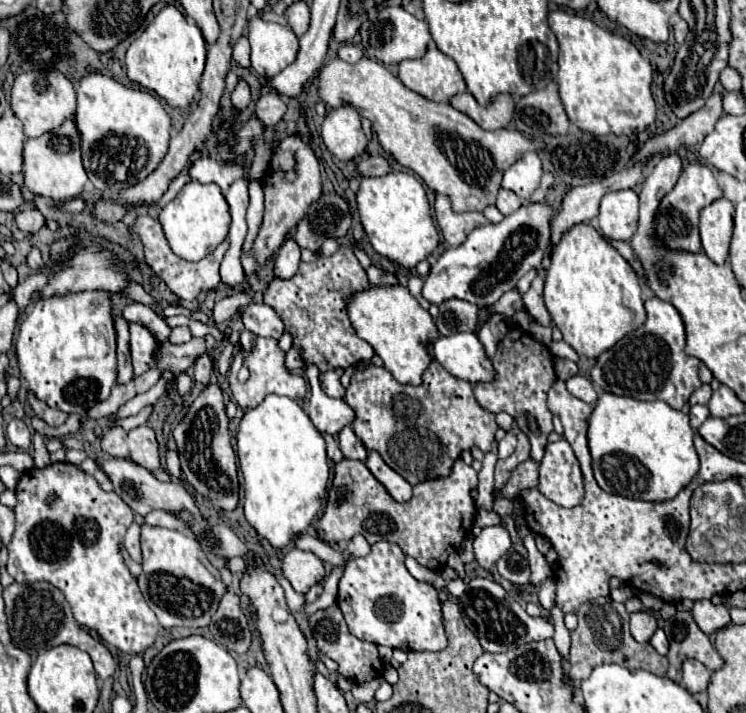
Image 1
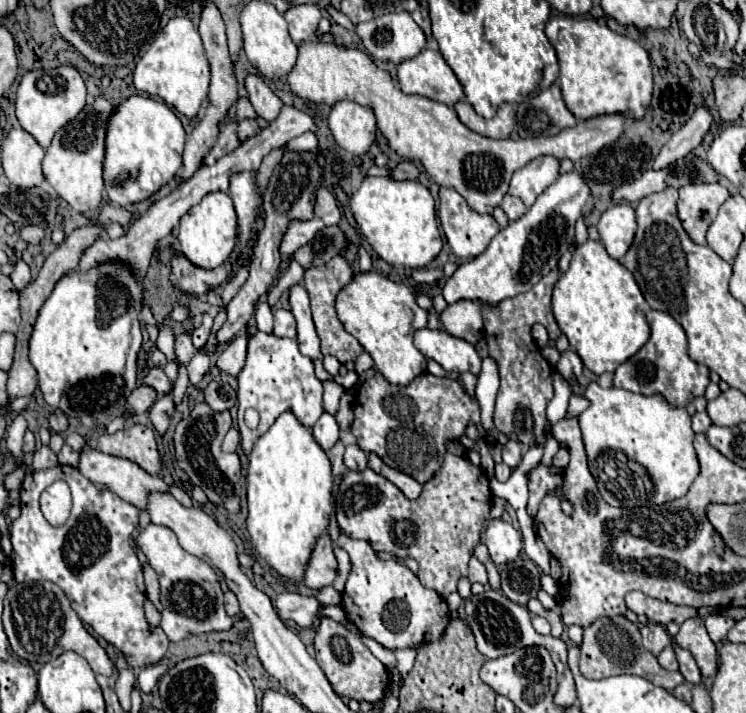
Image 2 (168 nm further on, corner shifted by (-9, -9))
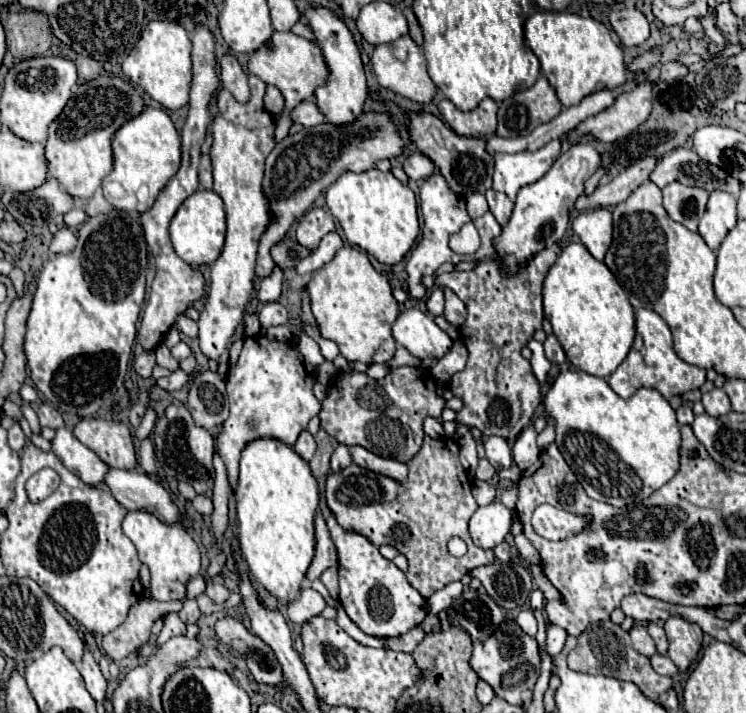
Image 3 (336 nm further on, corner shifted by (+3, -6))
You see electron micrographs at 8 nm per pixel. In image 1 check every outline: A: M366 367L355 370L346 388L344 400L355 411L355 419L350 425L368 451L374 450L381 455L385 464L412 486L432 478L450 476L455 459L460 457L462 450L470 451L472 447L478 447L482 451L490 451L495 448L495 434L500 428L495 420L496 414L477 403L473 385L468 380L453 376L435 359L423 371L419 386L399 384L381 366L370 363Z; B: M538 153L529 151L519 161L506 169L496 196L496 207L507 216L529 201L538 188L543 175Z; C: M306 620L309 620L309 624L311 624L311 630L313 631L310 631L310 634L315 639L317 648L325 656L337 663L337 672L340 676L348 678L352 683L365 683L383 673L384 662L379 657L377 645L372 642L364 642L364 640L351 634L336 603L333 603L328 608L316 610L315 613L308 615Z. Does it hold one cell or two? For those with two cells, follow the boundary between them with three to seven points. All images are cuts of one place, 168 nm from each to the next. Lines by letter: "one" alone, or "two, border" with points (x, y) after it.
A: one
B: two, border (502, 188), (510, 189), (525, 201)
C: one

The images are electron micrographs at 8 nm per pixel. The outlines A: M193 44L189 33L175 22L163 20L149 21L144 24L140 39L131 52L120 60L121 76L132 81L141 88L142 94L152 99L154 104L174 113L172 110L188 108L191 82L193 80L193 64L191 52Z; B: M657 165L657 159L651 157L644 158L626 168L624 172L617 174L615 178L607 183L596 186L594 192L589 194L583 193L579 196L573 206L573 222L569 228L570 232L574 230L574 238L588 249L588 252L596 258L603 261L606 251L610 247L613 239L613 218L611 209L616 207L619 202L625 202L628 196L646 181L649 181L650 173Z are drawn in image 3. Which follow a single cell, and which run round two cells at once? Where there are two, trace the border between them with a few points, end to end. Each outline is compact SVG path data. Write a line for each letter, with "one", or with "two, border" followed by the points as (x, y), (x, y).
A: one
B: two, border (610, 209), (597, 207), (595, 209), (583, 210), (576, 214)

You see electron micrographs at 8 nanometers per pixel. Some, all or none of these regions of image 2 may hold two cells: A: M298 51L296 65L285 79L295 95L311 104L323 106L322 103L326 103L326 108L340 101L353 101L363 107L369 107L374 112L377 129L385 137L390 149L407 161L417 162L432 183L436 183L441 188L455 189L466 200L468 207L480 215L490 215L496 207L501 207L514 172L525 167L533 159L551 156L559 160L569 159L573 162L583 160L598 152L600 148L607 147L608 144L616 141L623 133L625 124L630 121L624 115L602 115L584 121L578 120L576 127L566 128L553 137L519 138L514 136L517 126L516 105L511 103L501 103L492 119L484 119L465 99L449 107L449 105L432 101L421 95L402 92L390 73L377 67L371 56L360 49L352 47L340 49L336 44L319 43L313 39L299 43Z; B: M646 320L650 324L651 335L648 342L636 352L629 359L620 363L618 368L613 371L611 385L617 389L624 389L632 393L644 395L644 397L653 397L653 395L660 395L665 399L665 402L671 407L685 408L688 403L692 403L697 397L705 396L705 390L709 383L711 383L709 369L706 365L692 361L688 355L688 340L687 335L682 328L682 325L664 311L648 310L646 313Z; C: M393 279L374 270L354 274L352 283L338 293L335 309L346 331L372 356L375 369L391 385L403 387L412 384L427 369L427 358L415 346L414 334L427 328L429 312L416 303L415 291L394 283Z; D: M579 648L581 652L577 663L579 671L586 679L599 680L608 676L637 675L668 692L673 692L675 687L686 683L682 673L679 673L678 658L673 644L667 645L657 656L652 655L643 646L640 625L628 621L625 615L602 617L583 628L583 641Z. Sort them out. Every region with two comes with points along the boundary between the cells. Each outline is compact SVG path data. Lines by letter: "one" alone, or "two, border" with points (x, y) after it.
A: two, border (453, 107), (457, 116), (469, 128), (480, 134), (492, 138), (514, 136)
B: one
C: one
D: two, border (657, 656), (657, 661), (664, 668), (673, 671), (678, 670)

